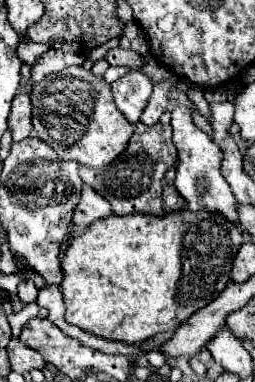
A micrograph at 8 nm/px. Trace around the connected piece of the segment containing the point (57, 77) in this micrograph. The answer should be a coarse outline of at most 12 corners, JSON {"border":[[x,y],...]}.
{"border":[[81,66],[31,90],[33,126],[63,160],[113,162],[133,134]]}

